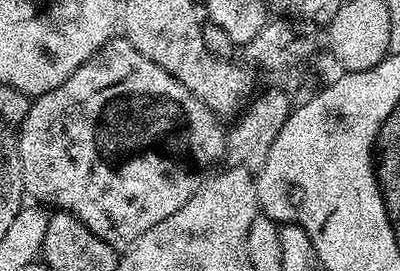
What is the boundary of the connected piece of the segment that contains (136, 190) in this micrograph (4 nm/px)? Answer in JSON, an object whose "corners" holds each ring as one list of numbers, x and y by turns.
{"corners":[[123,36,109,38,108,43,77,67,65,82,35,99,31,105,28,111,23,111,20,136,17,140,25,195,33,203,43,204,48,208,56,206,52,208,65,214,73,214,79,222,86,224,86,228,90,228,90,232,94,232,94,236,117,248,131,246,134,240,138,240,138,236,142,236,142,232,150,232,150,228,154,228,158,220,166,220,166,216,178,212,178,208,182,208,182,204,186,204,186,200,190,200,190,196,194,196,194,192,198,192,198,188,204,185,206,175,213,169,211,166,224,157,226,132,216,124,218,120,212,111,186,88,182,88,182,84,178,84,178,80,174,80,170,72,154,64,154,60,146,60,146,56,142,56,142,52,138,52,138,48,130,45,128,39]]}

